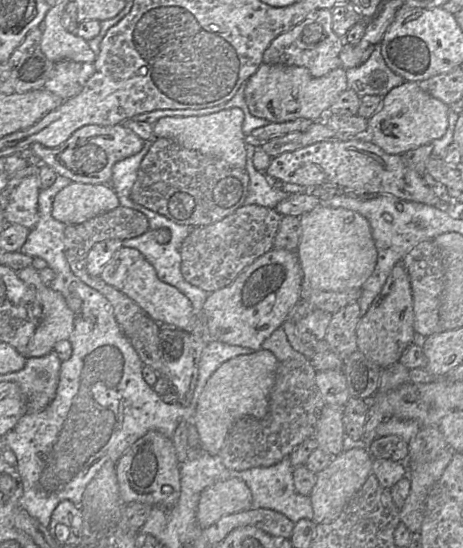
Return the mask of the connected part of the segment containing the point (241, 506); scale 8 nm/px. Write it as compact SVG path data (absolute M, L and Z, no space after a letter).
M231 478L204 489L197 507L197 523L206 529L223 516L251 509L252 494L243 480Z

